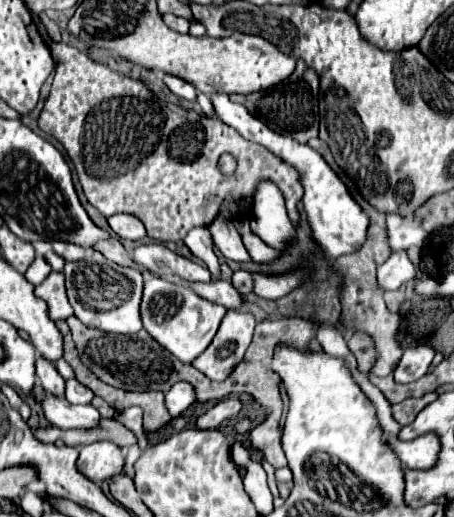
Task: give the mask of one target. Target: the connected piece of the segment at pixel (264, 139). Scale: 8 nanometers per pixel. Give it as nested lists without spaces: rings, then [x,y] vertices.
[[[214,94],[214,96],[210,96],[210,100],[214,104],[216,116],[224,124],[238,130],[246,140],[266,146],[278,158],[290,162],[296,170],[300,170],[302,184],[304,184],[304,190],[306,190],[304,192],[304,210],[308,214],[314,238],[320,244],[320,248],[324,250],[326,258],[336,260],[336,258],[350,254],[350,252],[354,252],[362,246],[362,242],[366,240],[366,230],[368,230],[370,218],[360,208],[360,204],[352,198],[346,184],[336,176],[336,172],[324,162],[324,158],[316,150],[312,150],[308,144],[300,144],[292,138],[286,138],[286,136],[270,130],[266,124],[256,120],[242,104],[234,104],[226,94]]]

